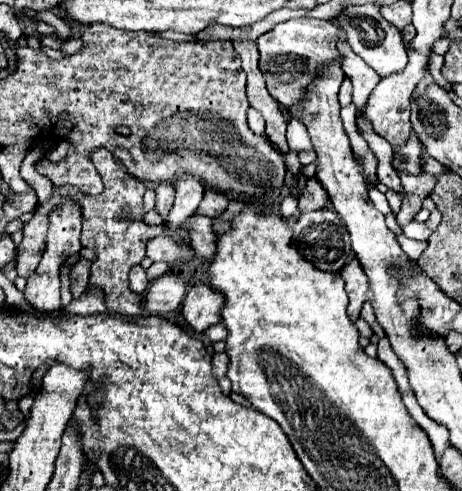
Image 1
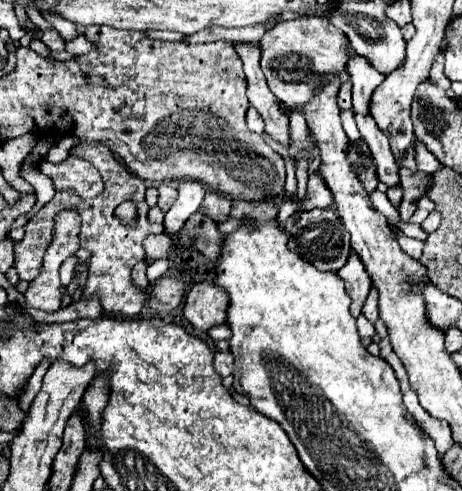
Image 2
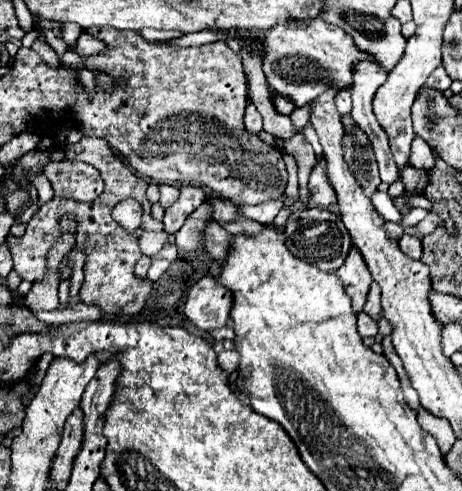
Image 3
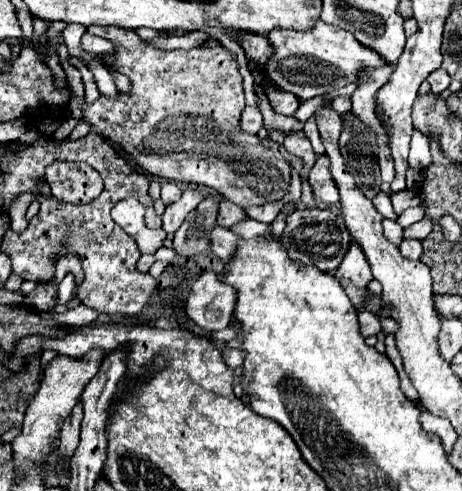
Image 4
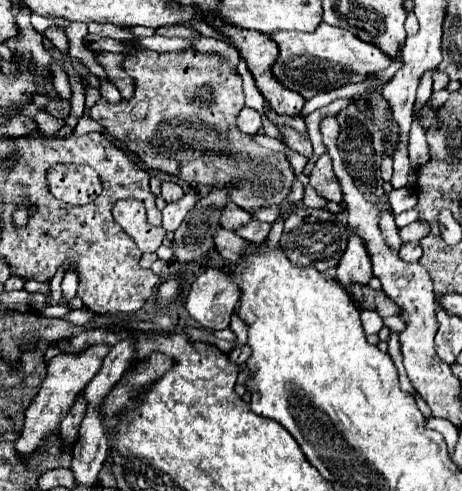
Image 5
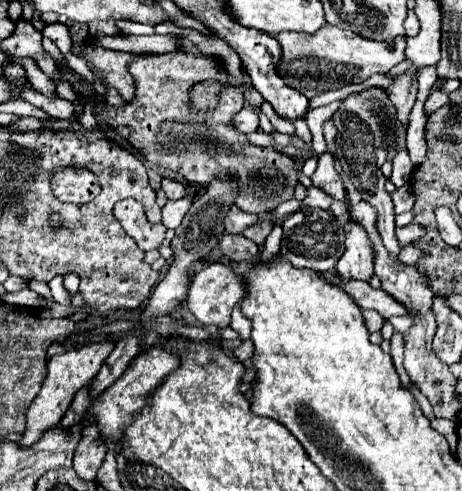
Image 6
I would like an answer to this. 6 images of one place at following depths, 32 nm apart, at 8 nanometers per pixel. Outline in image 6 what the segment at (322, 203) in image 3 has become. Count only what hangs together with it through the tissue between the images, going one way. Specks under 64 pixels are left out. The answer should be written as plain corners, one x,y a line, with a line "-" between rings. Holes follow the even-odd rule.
324,152
318,158
318,168
316,168
314,176
312,176
312,182
314,182
314,186
322,188
324,192
328,192
336,200
344,200
346,198
346,188
344,188
342,176
334,168
334,156
330,152

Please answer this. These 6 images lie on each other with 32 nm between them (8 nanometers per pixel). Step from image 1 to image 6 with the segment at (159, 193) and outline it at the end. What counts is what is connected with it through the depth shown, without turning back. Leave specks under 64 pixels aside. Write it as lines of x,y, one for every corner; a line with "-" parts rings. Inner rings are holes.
164,178
162,180
162,190
166,192
166,196
170,200
178,200
178,198
184,198
186,196
184,182
178,182
178,180
172,180
172,178

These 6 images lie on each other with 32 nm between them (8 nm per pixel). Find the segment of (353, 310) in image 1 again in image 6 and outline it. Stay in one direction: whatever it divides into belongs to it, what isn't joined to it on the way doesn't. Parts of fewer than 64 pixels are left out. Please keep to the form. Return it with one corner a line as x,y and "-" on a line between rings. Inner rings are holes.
350,220
344,224
346,234
346,252
336,264
336,272
344,276
344,280
370,280
374,274
374,258
376,250
372,240
362,224

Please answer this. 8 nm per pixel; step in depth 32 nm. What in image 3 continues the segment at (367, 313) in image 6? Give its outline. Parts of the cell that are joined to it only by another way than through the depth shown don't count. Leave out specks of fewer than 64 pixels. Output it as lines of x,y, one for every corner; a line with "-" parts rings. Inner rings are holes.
364,310
358,314
358,332
362,336
376,336
378,334
378,322
372,320

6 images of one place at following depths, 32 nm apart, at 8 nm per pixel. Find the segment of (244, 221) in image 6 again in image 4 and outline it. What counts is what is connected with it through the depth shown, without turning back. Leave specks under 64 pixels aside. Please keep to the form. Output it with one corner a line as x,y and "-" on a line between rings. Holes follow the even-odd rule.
224,200
222,206
220,206
218,224
224,226
224,228
232,228
232,226
236,226
236,224
242,222
242,220
248,220
248,214
244,212
244,208
240,208
240,206

